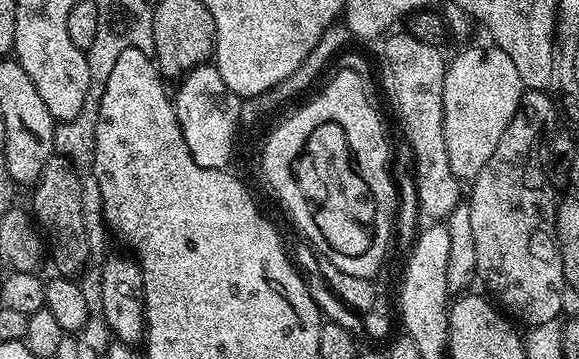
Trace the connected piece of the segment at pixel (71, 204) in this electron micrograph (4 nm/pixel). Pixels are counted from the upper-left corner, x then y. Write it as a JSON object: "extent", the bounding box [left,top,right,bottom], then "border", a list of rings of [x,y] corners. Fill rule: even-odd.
{"extent":[30,154,92,278],"border":[[[53,154],[45,162],[45,170],[41,170],[41,178],[33,186],[35,192],[31,196],[30,211],[36,225],[45,237],[45,248],[49,253],[49,260],[55,263],[55,272],[68,278],[75,278],[88,267],[87,260],[92,259],[91,247],[85,234],[85,217],[81,214],[81,178],[77,170],[64,156]]]}

